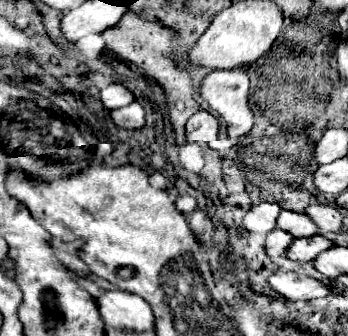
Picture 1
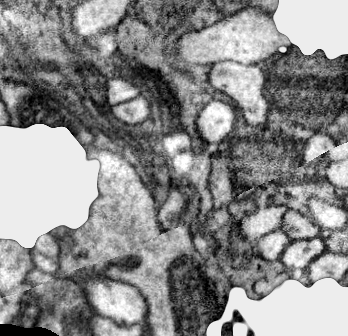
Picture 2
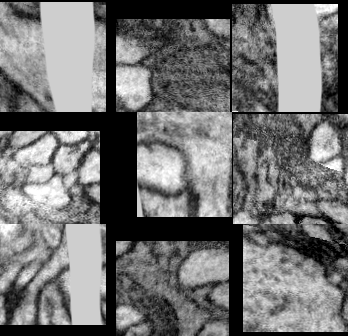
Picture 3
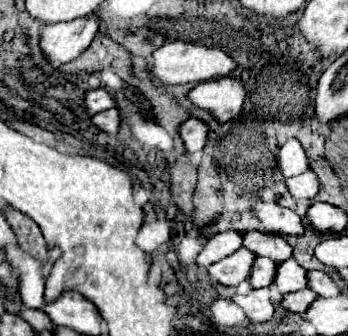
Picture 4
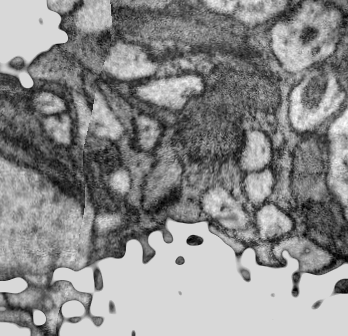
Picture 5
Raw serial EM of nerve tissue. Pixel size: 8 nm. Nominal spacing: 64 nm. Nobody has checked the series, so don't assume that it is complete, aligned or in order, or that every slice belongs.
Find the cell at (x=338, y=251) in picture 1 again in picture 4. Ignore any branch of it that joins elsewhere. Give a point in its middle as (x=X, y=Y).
(x=289, y=278)

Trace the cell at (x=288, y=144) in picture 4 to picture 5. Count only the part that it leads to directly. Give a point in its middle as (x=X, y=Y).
(x=258, y=149)

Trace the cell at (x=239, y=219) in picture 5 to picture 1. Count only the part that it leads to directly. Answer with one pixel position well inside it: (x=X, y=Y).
(x=328, y=219)

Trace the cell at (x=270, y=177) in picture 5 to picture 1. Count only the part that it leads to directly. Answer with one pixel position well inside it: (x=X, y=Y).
(x=334, y=179)

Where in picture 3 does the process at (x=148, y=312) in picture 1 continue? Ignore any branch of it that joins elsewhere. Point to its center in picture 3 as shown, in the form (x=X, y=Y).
(x=156, y=166)

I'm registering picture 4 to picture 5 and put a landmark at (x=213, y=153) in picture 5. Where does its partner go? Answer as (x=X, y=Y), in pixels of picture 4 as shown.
(x=241, y=176)

